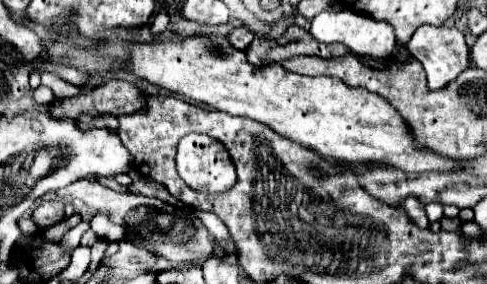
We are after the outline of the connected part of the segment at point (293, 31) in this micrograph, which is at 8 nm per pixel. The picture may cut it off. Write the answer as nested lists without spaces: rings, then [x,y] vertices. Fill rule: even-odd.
[[[293,25],[287,29],[287,33],[279,39],[261,39],[255,37],[253,43],[247,47],[245,55],[247,61],[255,67],[263,67],[267,63],[281,63],[295,55],[319,55],[323,59],[347,55],[349,49],[335,43],[335,45],[323,45],[311,37],[309,31]]]

